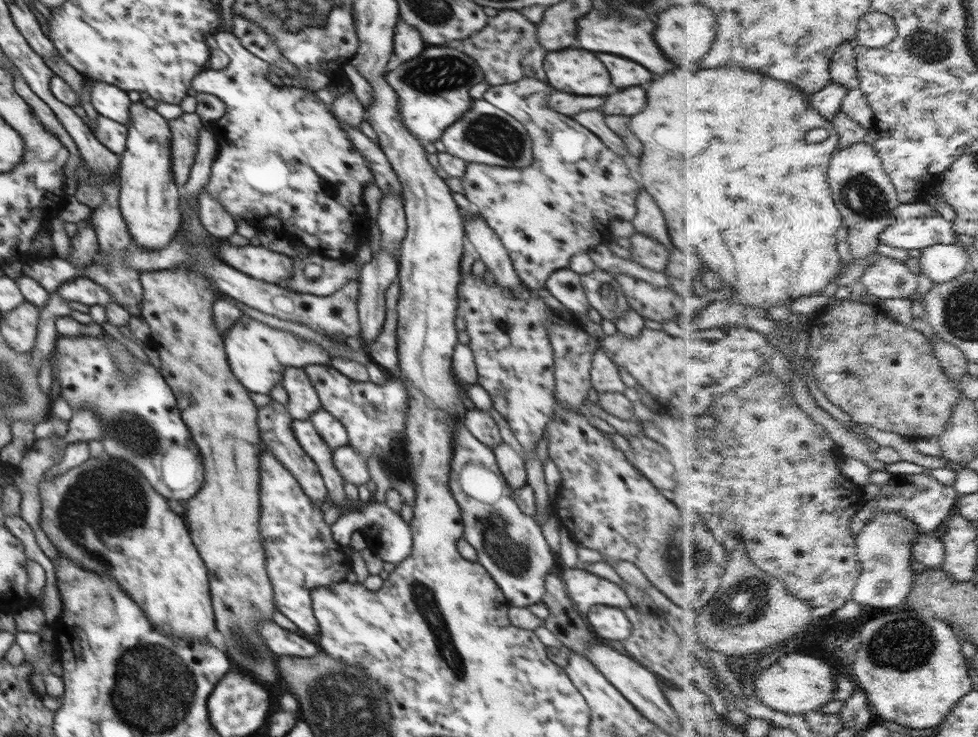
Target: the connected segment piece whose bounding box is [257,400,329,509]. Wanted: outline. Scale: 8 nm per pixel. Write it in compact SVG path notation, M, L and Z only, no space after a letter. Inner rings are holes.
M275 400L262 408L258 408L258 428L261 441L281 463L290 471L290 474L299 482L302 490L308 498L311 498L314 506L326 508L329 504L327 488L325 487L318 465L306 454L306 451L299 445L293 431L293 418L287 411L287 406Z

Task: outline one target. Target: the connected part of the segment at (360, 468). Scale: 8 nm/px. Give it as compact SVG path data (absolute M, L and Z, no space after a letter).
M349 444L332 450L333 465L345 482L354 485L366 485L370 479L370 473L364 458Z

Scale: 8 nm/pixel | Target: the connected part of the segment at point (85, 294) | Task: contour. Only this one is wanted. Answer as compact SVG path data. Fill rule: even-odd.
M84 276L64 282L55 292L66 301L79 302L89 307L94 305L106 307L114 303L112 295L106 289Z

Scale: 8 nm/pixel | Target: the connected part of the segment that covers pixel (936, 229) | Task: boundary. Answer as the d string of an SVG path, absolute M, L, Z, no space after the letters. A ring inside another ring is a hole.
M937 215L896 220L881 236L881 242L888 246L921 250L935 244L956 244L956 240L954 221Z

